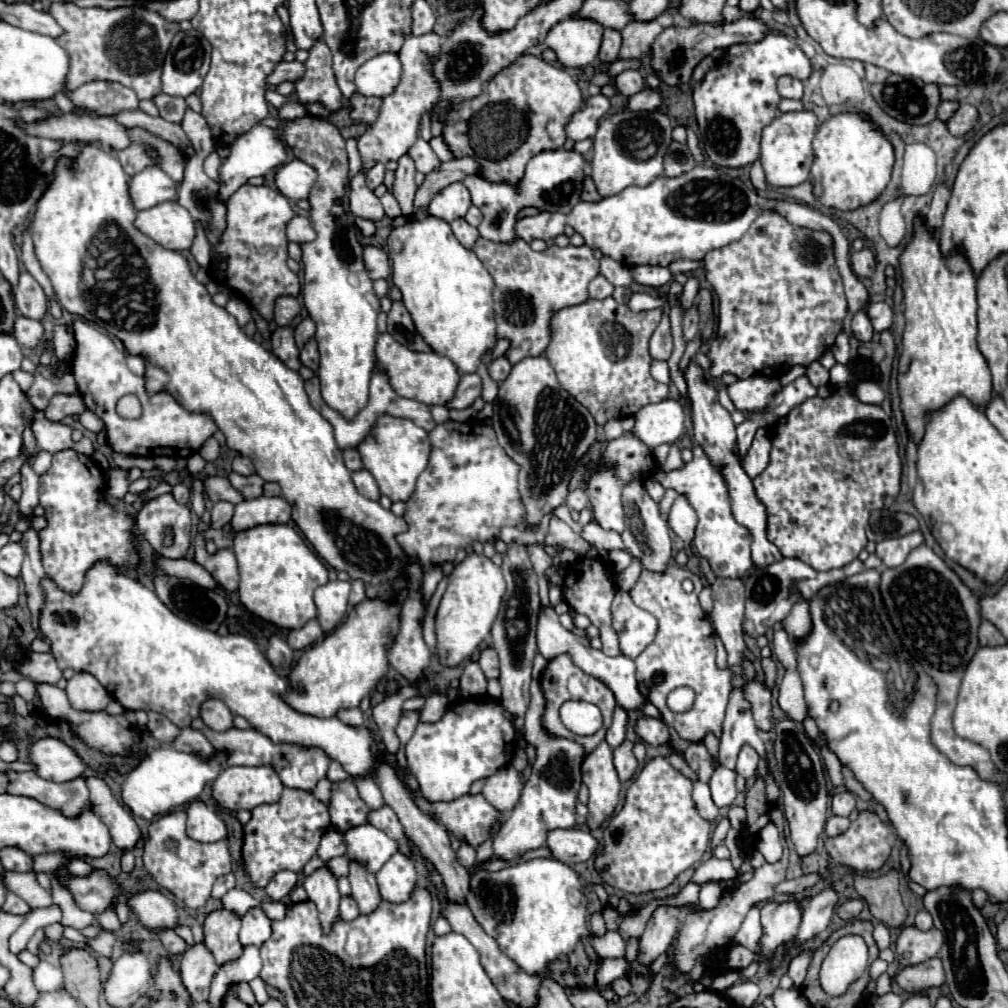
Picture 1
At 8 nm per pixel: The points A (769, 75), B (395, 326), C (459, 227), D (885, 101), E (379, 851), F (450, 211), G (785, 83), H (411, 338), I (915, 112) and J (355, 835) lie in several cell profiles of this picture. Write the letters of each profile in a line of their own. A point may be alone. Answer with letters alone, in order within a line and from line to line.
A
B H
C
D I
E J
F
G

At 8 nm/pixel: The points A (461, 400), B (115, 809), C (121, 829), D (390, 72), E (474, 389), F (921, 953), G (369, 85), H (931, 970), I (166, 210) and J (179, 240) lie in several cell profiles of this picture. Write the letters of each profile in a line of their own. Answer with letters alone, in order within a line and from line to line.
A E
B C
D G
F
H
I J

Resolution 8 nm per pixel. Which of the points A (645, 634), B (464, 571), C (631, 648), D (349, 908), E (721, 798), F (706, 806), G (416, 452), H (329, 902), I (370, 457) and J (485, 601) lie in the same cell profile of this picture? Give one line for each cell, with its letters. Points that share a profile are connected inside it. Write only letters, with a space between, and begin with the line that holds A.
A C
B J
D
E
F
G I
H

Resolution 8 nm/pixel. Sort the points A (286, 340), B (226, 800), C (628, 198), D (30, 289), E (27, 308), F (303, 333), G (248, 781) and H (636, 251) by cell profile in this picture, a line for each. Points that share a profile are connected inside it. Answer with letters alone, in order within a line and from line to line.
A
B G
C H
D E
F

